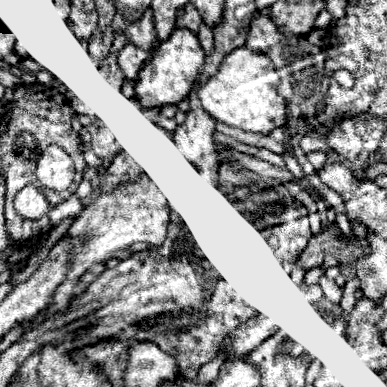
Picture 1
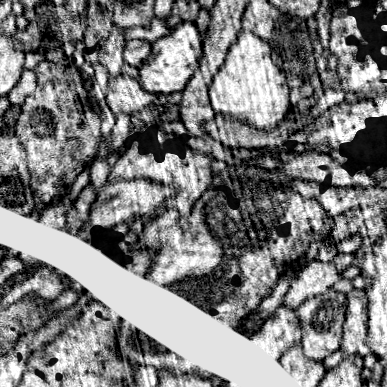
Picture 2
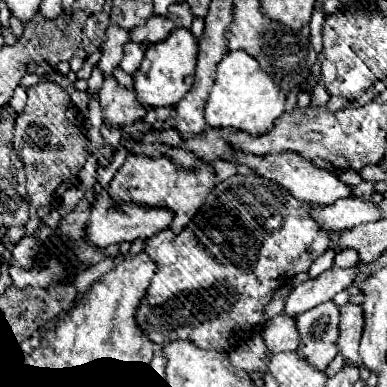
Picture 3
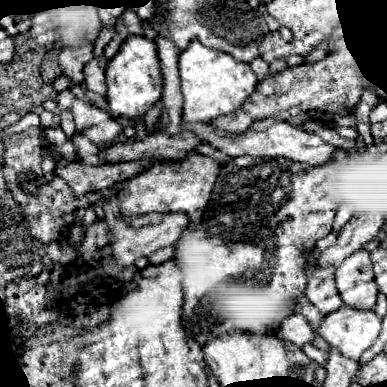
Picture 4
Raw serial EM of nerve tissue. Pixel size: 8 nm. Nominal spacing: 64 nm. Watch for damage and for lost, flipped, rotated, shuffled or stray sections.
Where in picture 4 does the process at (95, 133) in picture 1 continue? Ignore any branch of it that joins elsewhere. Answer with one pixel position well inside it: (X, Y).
(101, 127)

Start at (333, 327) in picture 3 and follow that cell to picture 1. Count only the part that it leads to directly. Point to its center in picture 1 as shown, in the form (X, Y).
(284, 359)

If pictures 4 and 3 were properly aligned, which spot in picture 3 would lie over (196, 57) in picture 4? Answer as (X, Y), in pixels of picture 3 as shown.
(236, 64)

